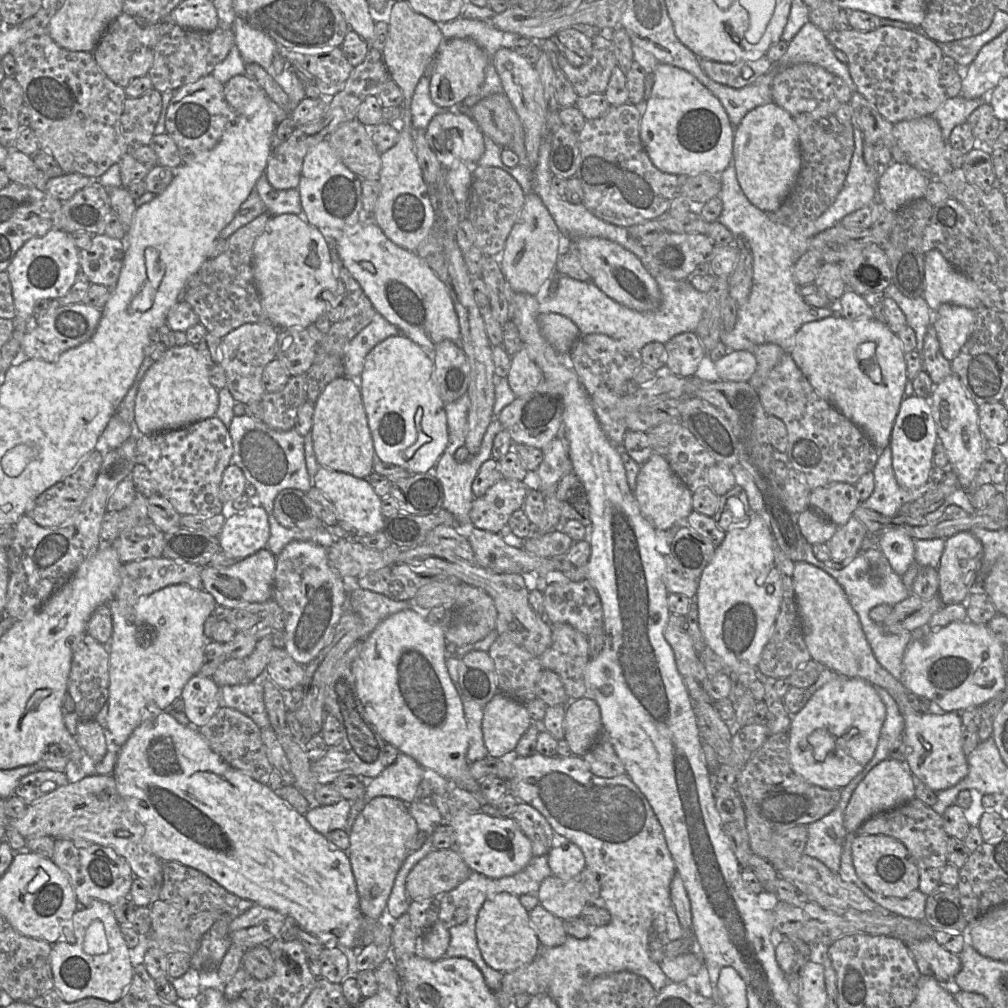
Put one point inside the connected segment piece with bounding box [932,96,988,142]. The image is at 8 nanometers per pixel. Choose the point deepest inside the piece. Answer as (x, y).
(954, 111)

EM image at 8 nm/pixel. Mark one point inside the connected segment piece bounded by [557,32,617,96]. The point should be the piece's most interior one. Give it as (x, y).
(592, 77)

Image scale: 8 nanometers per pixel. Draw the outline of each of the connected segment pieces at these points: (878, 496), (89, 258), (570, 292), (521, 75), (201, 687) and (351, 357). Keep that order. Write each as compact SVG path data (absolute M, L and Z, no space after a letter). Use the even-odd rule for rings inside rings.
M889 445L880 451L872 472L875 484L874 491L860 504L887 517L896 516L903 504L918 499L937 484L928 481L915 489L901 487L894 475Z
M95 234L89 245L79 250L80 270L91 284L112 289L118 281L124 254L124 240Z
M657 267L652 268L649 273L654 277L659 286L662 301L659 308L652 312L638 312L636 310L627 308L607 296L601 289L593 282L583 282L573 279L567 275L559 276L556 291L548 295L540 303L540 313L556 313L566 316L572 320L580 330L582 335L599 333L605 334L616 340L626 342L632 347L641 351L641 349L650 342L660 342L666 344L672 337L684 332L695 332L701 320L704 309L707 306L706 293L696 290L691 284L690 280L673 280L662 275Z
M502 48L492 56L492 62L499 75L503 89L522 122L525 133L528 167L533 170L538 162L539 148L545 135L546 102L543 86L535 67L513 49Z
M194 675L184 686L181 697L193 728L205 726L220 708L220 687L212 677Z
M376 312L371 323L344 347L345 375L352 380L359 380L370 351L388 337L397 335L405 334L380 313Z

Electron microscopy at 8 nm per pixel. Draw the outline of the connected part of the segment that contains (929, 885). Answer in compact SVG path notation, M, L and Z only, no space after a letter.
M914 797L908 802L886 812L869 817L856 831L856 835L887 835L899 840L915 861L919 874L918 890L928 895L940 884L942 870L948 864L947 844L942 815Z

